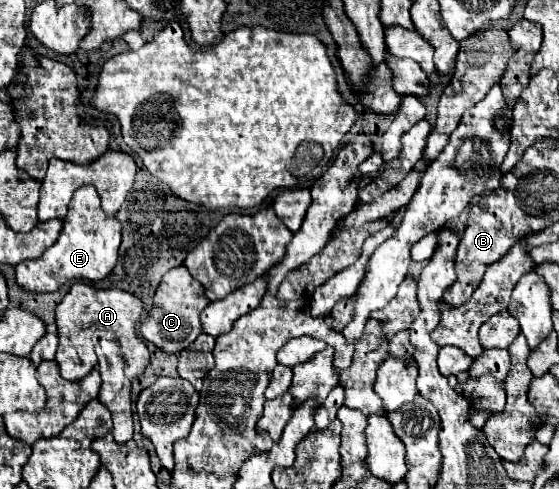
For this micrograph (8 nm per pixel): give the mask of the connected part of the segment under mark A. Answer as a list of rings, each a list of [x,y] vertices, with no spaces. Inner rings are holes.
[[[73,283],[63,301],[55,309],[57,313],[57,333],[59,347],[55,361],[59,363],[59,371],[63,379],[79,381],[91,369],[97,368],[98,357],[95,352],[95,337],[109,337],[121,343],[121,355],[127,359],[127,377],[135,379],[149,365],[151,353],[147,343],[137,333],[137,323],[141,321],[143,301],[129,291],[119,287],[111,289],[95,289],[87,283]],[[91,363],[91,365],[89,365]]]

